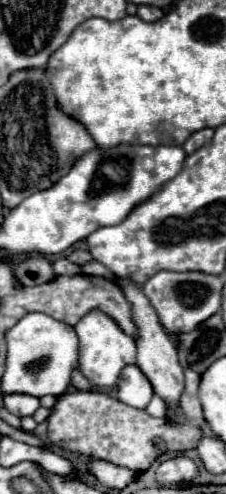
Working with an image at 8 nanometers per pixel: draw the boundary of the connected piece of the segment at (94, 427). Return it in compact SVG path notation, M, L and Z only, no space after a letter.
M188 368L182 408L174 418L152 418L144 410L136 410L116 400L112 394L70 390L64 396L56 398L54 408L48 416L48 444L64 450L66 454L80 454L88 460L106 460L134 472L144 472L164 454L158 448L158 442L166 444L166 452L184 454L188 450L194 450L204 436L204 416L198 402L198 382L200 376Z

